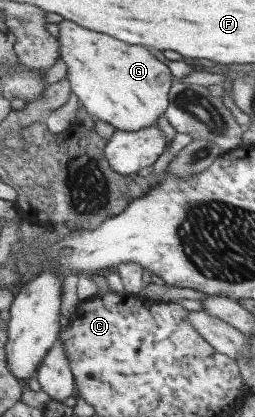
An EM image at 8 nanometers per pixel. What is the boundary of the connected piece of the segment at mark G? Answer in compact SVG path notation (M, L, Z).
M66 19L59 23L61 57L67 65L67 78L71 91L81 100L87 113L116 130L138 131L157 125L159 117L166 116L172 104L169 93L175 84L173 70L160 59L154 57L154 50L144 45L131 45L106 33L98 33L83 25Z

